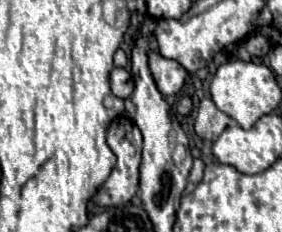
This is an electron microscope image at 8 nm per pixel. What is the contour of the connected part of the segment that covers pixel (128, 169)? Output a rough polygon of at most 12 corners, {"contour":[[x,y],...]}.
{"contour":[[125,117],[107,131],[117,163],[93,201],[125,205],[139,189],[141,131]]}

